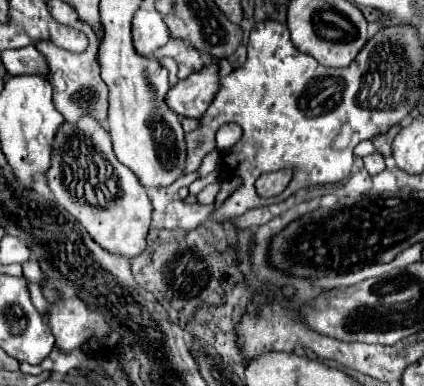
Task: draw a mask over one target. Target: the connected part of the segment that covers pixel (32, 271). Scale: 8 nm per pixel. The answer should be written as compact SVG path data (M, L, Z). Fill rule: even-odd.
M28 260L28 262L22 264L22 266L24 266L24 278L26 278L28 282L38 284L38 282L42 280L42 272L40 272L40 266L36 266L36 260Z

